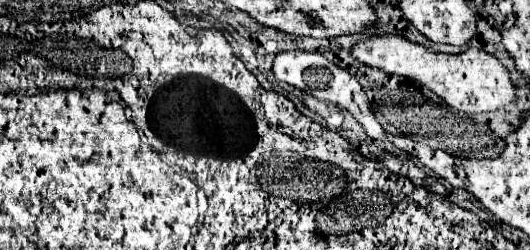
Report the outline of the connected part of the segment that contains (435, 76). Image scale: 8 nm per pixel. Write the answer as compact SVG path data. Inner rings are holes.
M384 34L356 42L350 48L350 56L368 68L384 70L386 74L398 74L412 82L426 84L428 90L438 94L448 106L460 112L490 112L514 100L514 86L508 72L492 54L484 52L484 49L468 48L458 54L444 54L432 52L424 44L410 42L402 34Z

